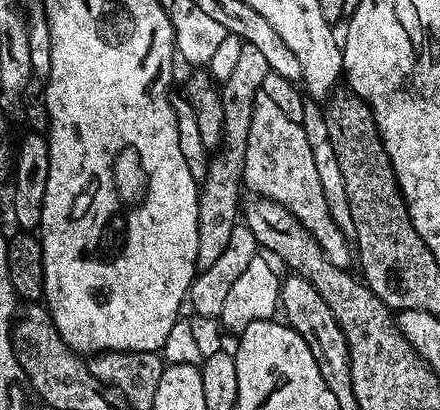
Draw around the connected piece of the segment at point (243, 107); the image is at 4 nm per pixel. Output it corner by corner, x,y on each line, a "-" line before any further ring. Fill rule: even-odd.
243,44
240,58
235,66
232,78
221,81
220,95
224,102
224,134
222,147
209,157
206,176
200,181
198,189
198,267
212,266
224,246
228,246
228,238
232,238
232,230
240,223
240,200
238,204
238,184
243,183
242,171
246,165
248,150
248,130
252,130
252,114
254,103
260,99
264,86
264,78
268,78
270,67
264,54
256,50
256,46

